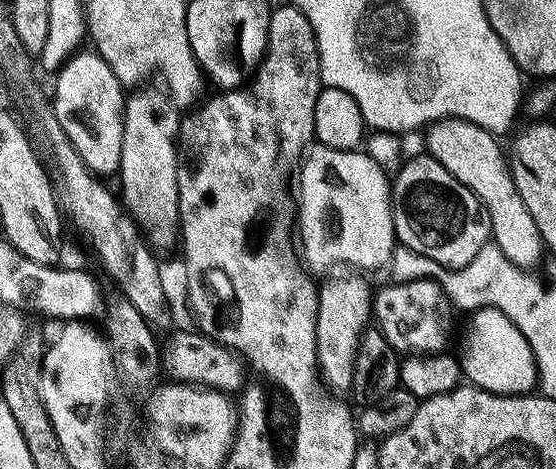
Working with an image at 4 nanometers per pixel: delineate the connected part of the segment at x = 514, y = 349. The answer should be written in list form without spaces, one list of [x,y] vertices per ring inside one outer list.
[[[496,305],[472,311],[468,318],[465,339],[461,342],[460,373],[465,373],[472,385],[492,394],[532,395],[539,386],[537,361],[523,332],[519,332],[519,328],[515,328],[513,321],[502,310],[498,310]]]

